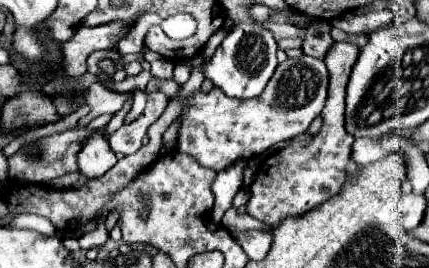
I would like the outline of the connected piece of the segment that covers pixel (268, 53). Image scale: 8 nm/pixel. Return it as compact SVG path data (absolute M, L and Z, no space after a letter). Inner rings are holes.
M238 24L234 30L222 40L220 48L214 52L210 62L202 68L206 80L210 80L216 88L220 88L230 98L256 98L260 92L264 92L268 80L272 78L278 60L276 60L276 40L268 30L264 30L260 24Z

